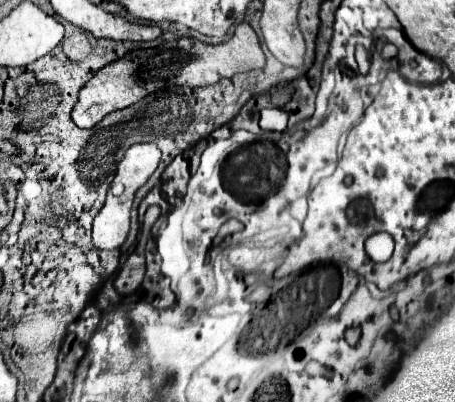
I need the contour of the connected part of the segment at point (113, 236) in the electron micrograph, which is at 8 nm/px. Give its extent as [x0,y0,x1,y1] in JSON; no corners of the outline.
[93,143,161,251]

